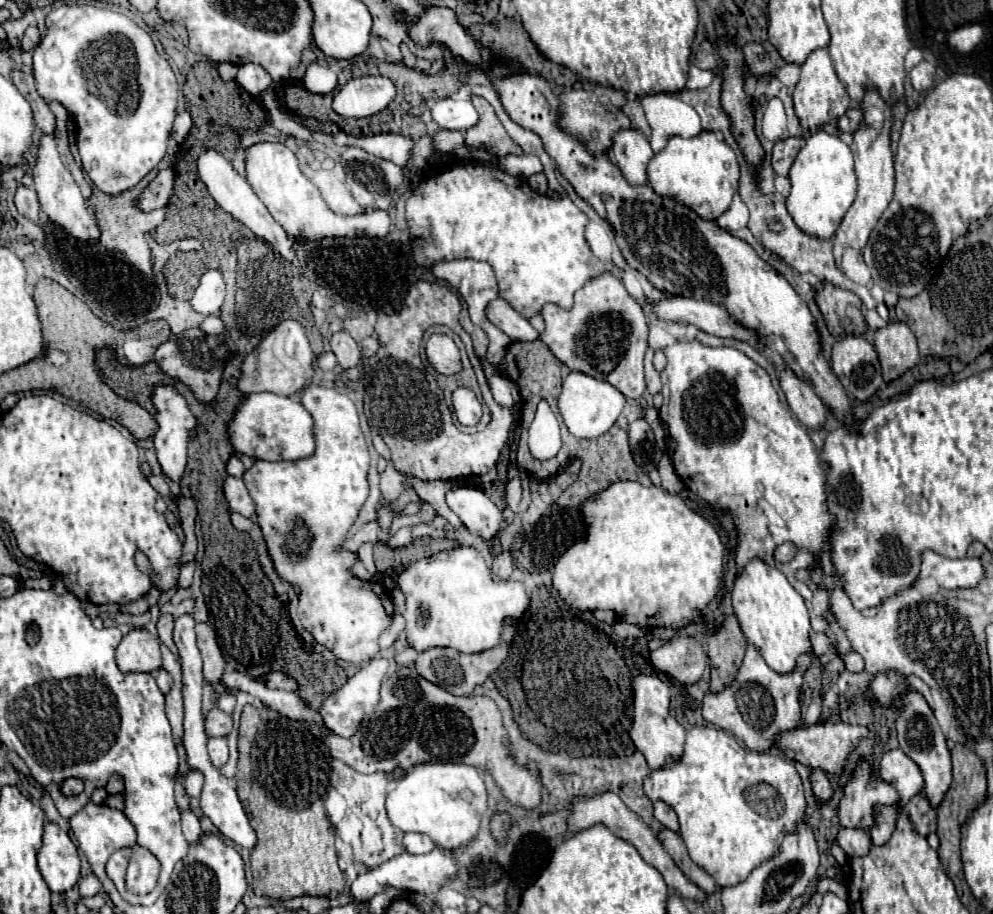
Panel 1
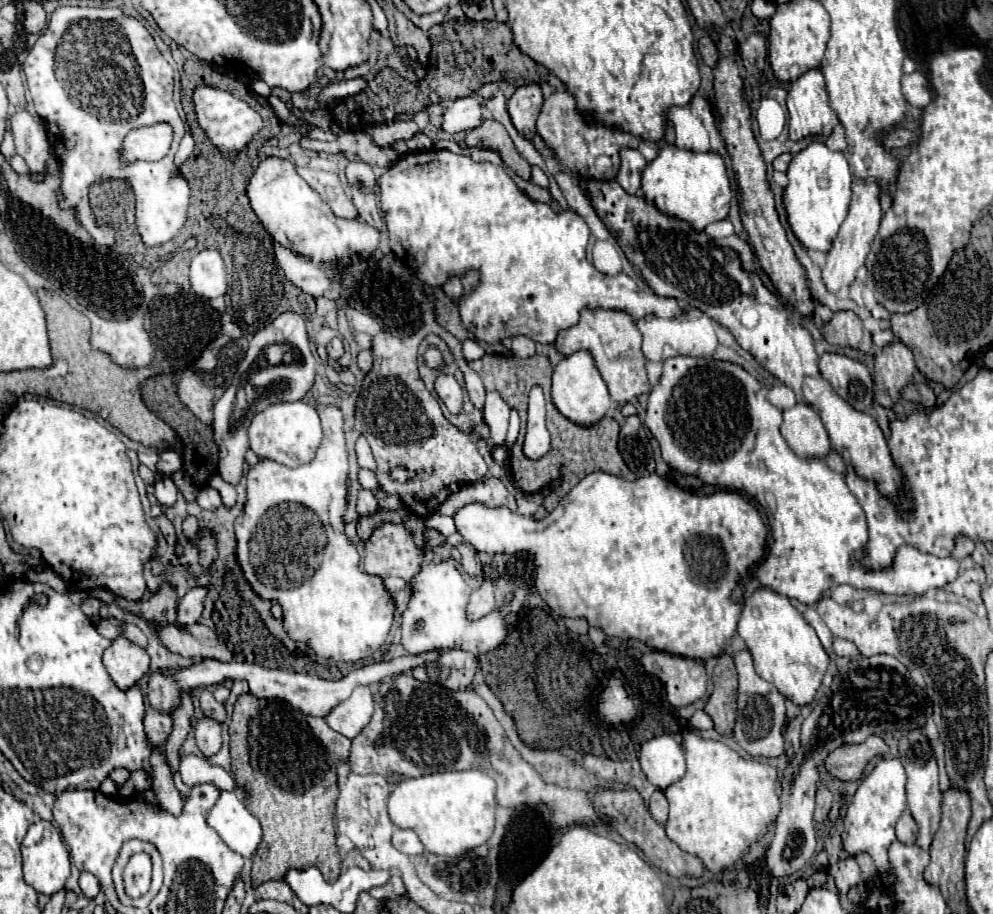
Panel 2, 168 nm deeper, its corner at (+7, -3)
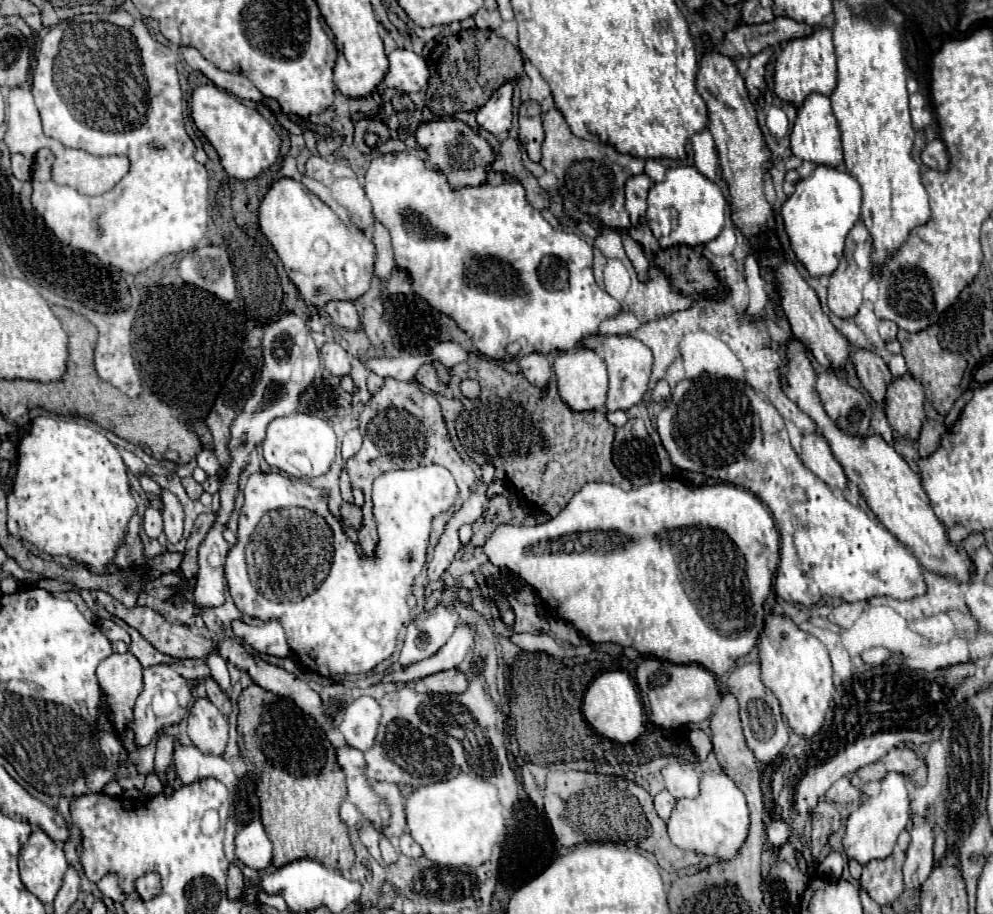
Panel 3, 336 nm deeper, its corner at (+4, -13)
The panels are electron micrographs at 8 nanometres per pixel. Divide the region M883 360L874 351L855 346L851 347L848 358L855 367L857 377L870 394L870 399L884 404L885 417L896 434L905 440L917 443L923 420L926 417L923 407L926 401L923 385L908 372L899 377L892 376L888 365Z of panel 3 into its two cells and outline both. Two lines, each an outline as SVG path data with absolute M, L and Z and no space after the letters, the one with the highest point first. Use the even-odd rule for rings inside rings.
M855 346L851 347L848 358L870 399L880 403L884 402L887 384L892 381L892 373L883 360L874 351Z
M911 373L892 376L883 404L887 422L899 437L917 443L926 417L923 407L925 401L923 385Z

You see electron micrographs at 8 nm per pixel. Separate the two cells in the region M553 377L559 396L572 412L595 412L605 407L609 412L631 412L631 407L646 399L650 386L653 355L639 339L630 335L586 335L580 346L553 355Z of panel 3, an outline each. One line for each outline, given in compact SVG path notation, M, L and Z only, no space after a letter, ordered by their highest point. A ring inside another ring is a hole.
M586 335L581 341L581 347L595 351L606 366L608 373L607 409L609 412L631 412L631 407L637 405L641 399L646 399L650 386L653 355L639 339L630 335Z
M578 346L571 351L553 355L553 377L556 378L559 396L572 412L595 412L605 407L608 392L608 373L603 359L591 351Z

